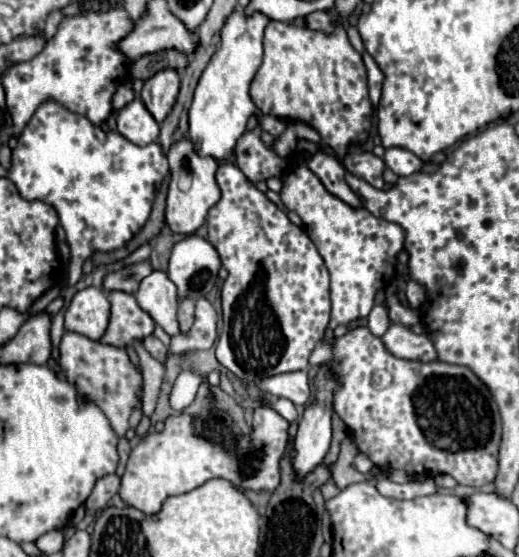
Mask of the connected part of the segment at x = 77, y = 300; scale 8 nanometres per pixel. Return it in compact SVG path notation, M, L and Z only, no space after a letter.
M101 288L79 290L69 308L65 310L65 328L87 336L89 340L99 340L109 324L109 300Z

